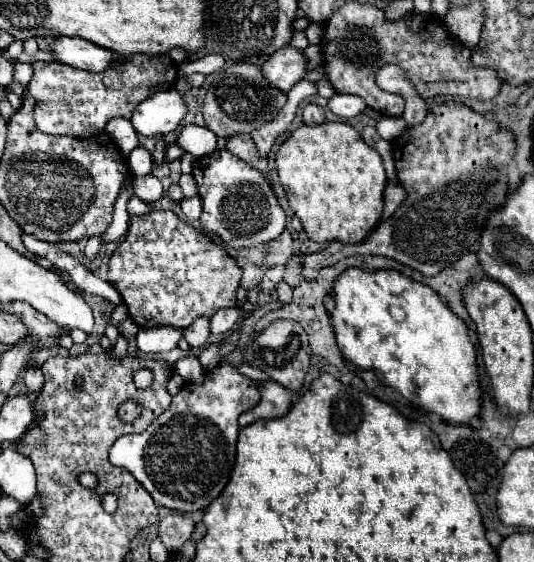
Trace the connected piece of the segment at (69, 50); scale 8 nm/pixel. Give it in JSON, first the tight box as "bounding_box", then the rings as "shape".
{"bounding_box":[51,38,117,72],"shape":[[[57,38],[51,46],[55,50],[55,60],[89,70],[89,72],[105,72],[113,60],[117,60],[117,52],[109,52],[107,48],[97,48],[97,44],[89,44],[79,38]]]}

